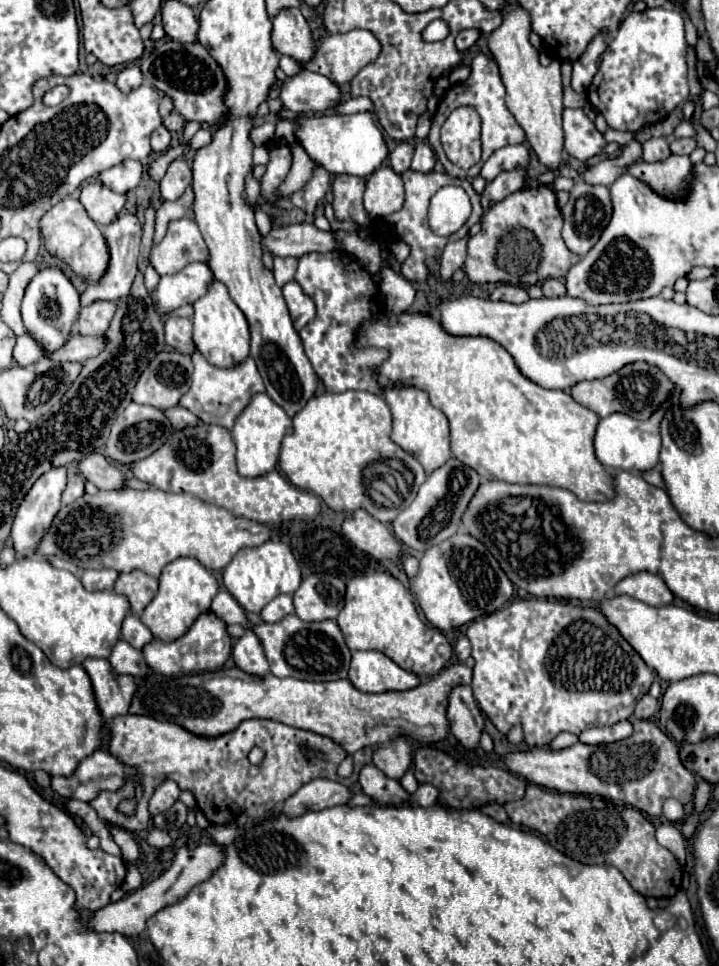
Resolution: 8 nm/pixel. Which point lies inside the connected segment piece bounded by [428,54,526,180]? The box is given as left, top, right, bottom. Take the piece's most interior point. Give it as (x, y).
(484, 91)

